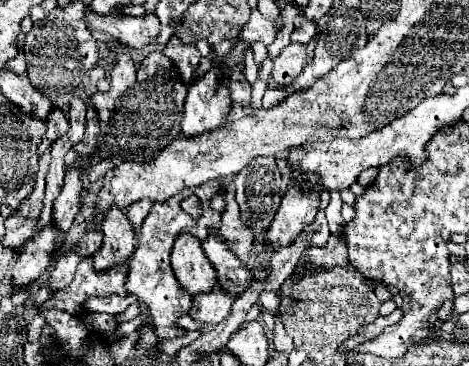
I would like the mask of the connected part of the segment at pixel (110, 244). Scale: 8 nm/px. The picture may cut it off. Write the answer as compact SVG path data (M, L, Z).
M118 206L110 208L102 220L102 232L104 240L100 250L96 250L94 268L98 272L104 272L112 266L126 264L132 250L136 248L136 232L124 212L120 212Z

